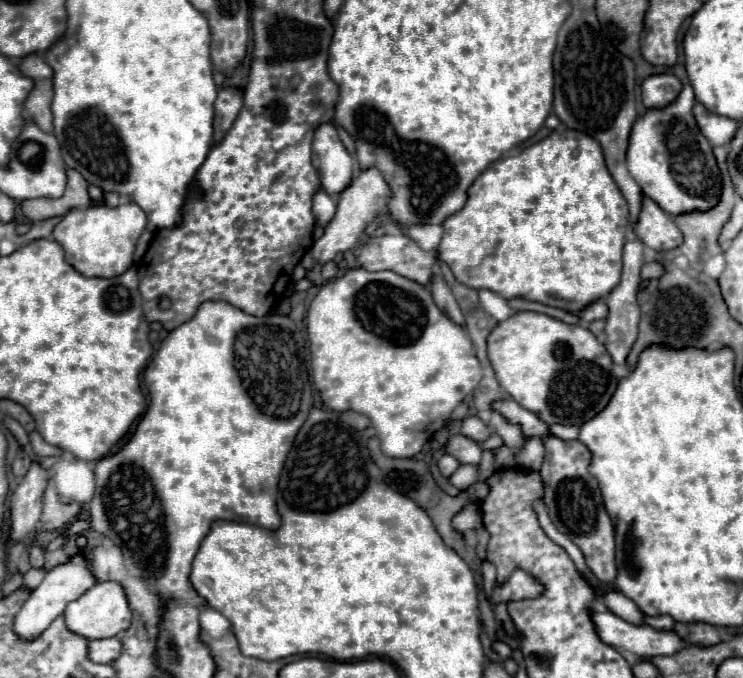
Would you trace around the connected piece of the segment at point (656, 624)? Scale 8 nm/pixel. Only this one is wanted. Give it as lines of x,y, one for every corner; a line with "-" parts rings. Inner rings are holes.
646,616
648,626
652,626
654,630
662,630
662,632
670,632
674,630
674,620
670,616

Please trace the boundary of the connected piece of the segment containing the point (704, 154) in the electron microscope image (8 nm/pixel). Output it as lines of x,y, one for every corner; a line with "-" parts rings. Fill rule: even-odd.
688,84
676,102
660,110
648,110
636,120
630,132
628,172
650,200
672,216
708,212
720,202
722,196
722,176
712,154
712,144
698,130
692,106
692,86

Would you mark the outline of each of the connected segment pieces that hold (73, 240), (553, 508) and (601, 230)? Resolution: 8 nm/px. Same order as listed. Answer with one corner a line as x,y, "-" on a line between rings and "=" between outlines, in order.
124,202
118,208
106,204
92,206
88,210
68,212
52,232
52,238
62,246
68,264
82,276
114,278
124,274
132,266
136,240
146,228
146,214
134,202
=
504,398
492,406
496,412
500,412
506,420
514,424
522,424
522,430
528,438
542,436
546,446
546,458
542,464
542,482
544,482
544,504
548,510
548,516
558,532
568,536
584,554
584,560
590,568
590,572
604,584
614,586
616,578
616,564
614,564
614,526
612,520
604,508
602,494
598,490
598,480
590,476
590,450
580,440
560,440
548,434
548,426
532,412
522,408
510,398
=
554,130
548,138
523,147
522,150
515,148
514,152
504,154
490,167
486,168
476,178
472,188
468,190
466,206
460,212
456,212
454,216
450,216
442,226
444,226
444,238
438,246
440,258
452,268
456,280
462,282
464,286
474,288
474,290
492,290
492,292
500,294
502,298
506,298
506,300
526,298
526,300
534,300
534,302
540,302
540,304
554,304
554,298
560,298
564,302
590,304
594,300
600,300
600,298
608,296
620,282
622,248
624,248
624,242
626,242
626,232
630,228
630,220
628,220
628,204
626,204
620,188
612,180
606,164
604,164
600,144
596,140
592,140
592,136
584,136
582,132

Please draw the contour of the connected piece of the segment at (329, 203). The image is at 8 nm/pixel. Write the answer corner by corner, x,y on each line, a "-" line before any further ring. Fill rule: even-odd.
318,192
314,196
314,208
312,208
312,212
314,212
316,224
324,228
334,218
334,214
336,214
336,202
334,202
334,198
330,198
326,192

